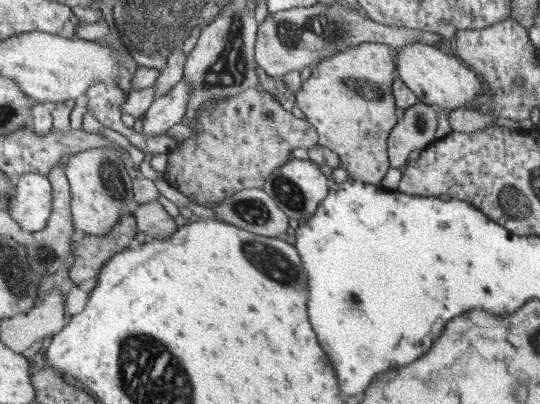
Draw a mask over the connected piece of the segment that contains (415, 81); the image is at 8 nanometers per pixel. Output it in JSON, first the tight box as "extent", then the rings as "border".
{"extent":[397,43,483,110],"border":[[[413,43],[398,48],[397,59],[399,63],[400,79],[416,94],[420,102],[436,107],[448,107],[454,110],[466,108],[468,103],[474,103],[482,97],[483,81],[475,71],[472,71],[458,57],[442,53],[434,46],[423,43]]]}

